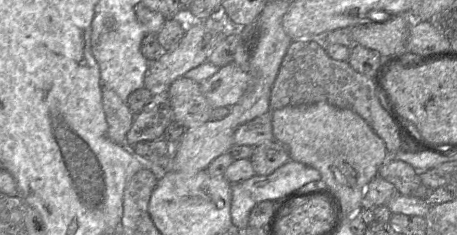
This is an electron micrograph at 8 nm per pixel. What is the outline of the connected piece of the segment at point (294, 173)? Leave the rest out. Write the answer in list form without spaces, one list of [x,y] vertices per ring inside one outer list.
[[[290,160],[270,175],[255,175],[239,183],[251,194],[254,201],[259,203],[265,200],[275,202],[287,193],[321,179],[322,175],[317,169]]]

